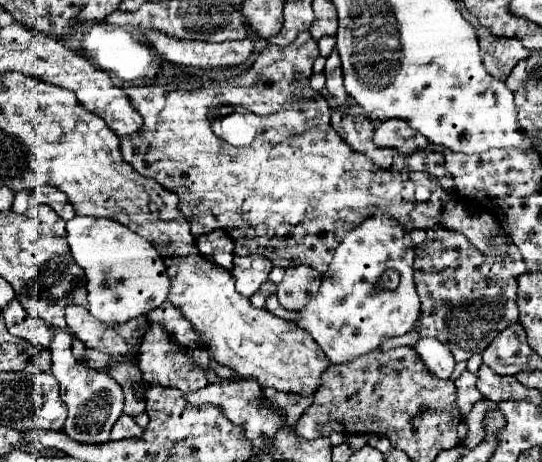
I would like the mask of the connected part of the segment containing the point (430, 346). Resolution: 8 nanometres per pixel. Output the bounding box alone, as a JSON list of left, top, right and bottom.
[417,338,456,379]

